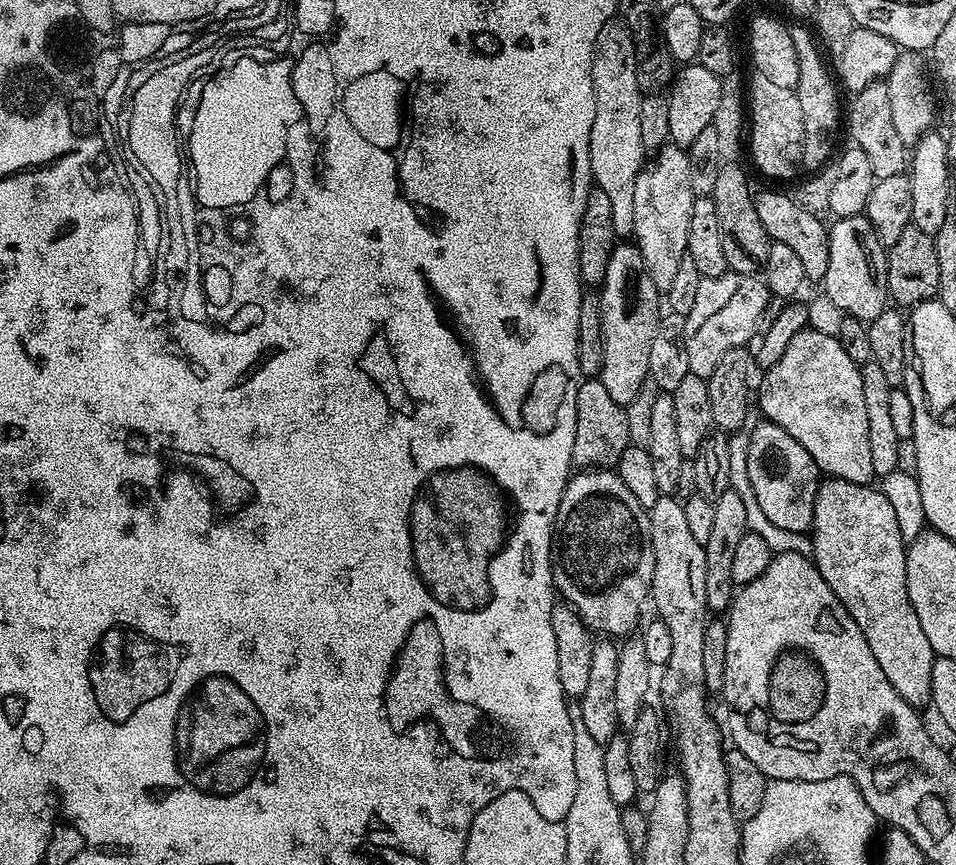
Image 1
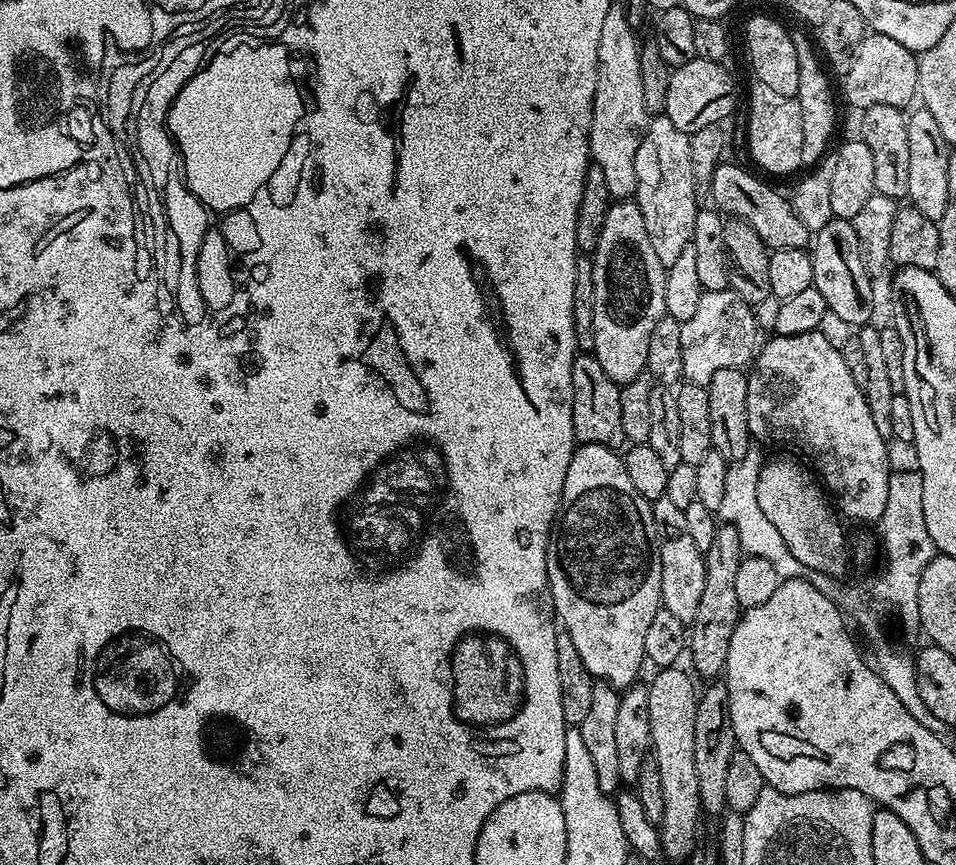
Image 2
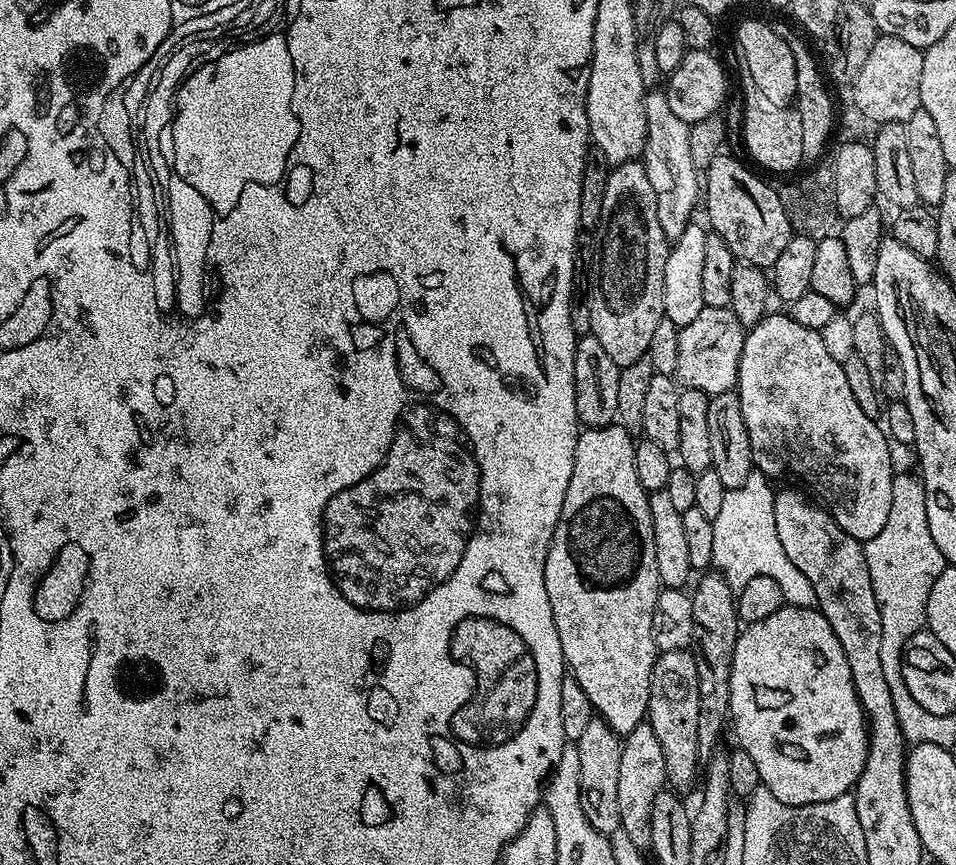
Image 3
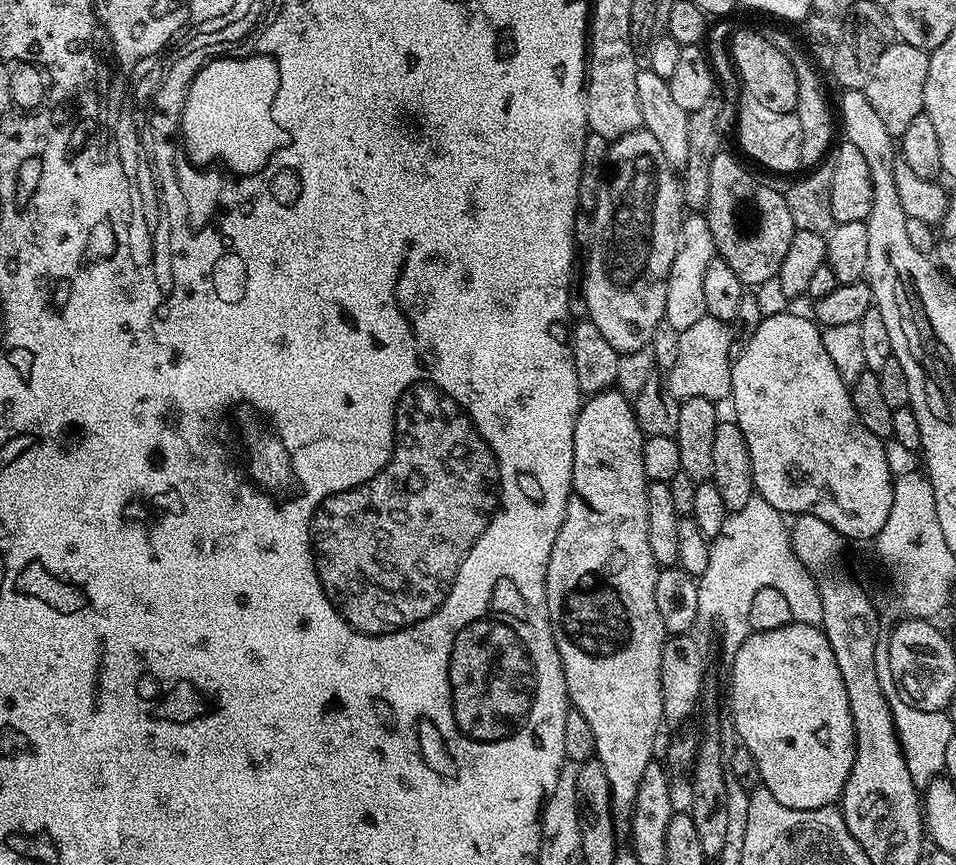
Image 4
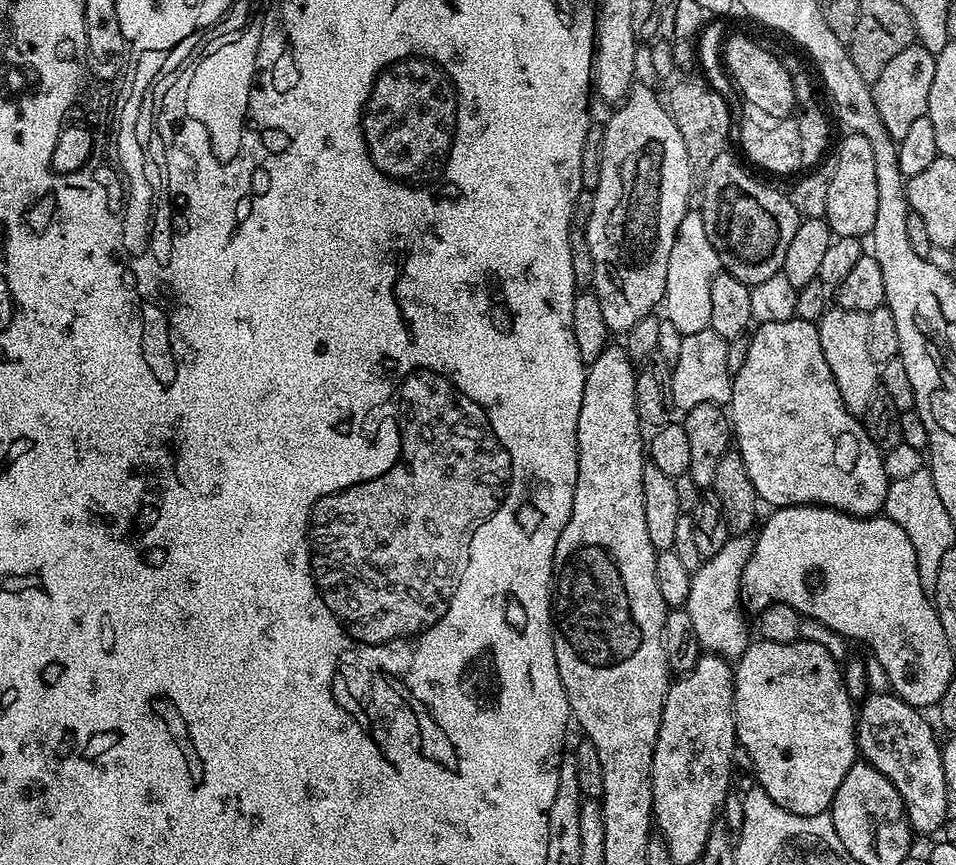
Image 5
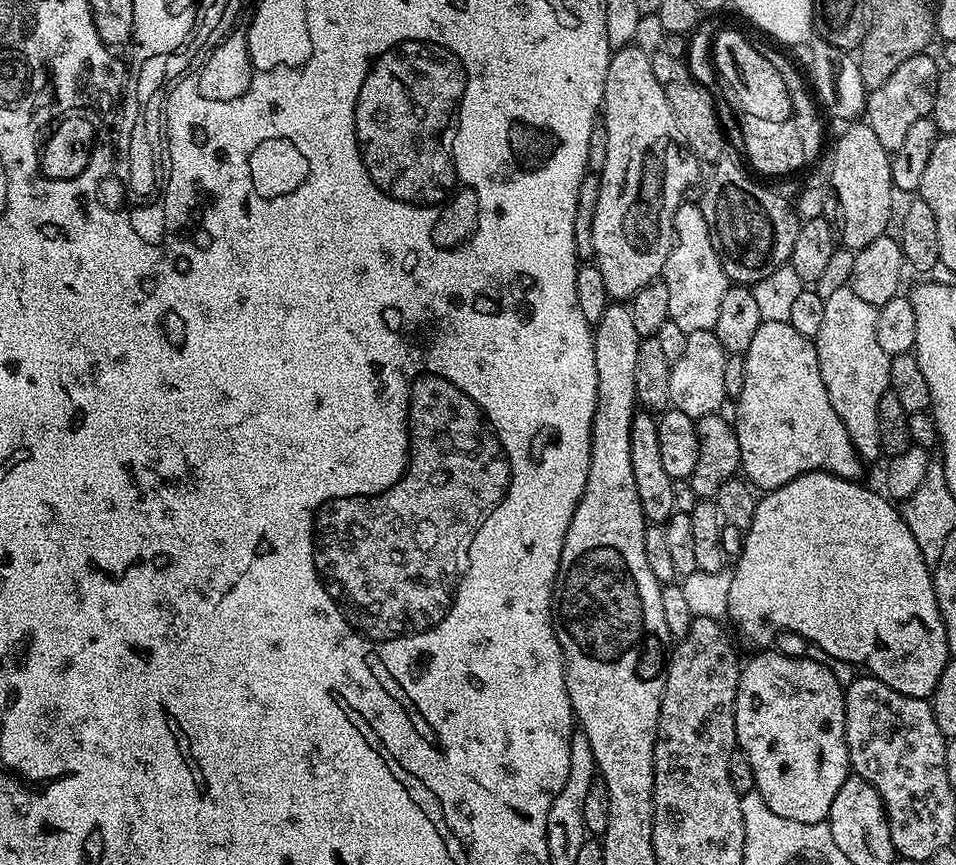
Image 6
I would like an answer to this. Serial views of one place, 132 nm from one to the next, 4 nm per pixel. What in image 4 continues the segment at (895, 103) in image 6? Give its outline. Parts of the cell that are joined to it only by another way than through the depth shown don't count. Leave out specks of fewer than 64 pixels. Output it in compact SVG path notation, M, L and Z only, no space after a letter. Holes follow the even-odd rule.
M889 42L878 54L878 62L874 62L874 70L870 70L870 78L863 88L863 94L874 106L878 118L882 118L882 126L886 126L893 138L906 134L913 118L924 111L924 91L926 90L926 70L929 53L918 46L910 46L903 42Z

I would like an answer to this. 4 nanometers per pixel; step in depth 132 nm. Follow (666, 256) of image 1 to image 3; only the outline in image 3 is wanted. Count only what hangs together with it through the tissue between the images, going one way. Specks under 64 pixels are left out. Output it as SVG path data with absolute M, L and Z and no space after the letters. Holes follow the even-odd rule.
M648 90L644 94L646 110L646 146L642 163L650 178L650 186L654 186L656 195L656 217L662 234L669 242L677 240L682 230L693 223L692 211L696 208L696 199L702 196L701 177L694 174L694 166L690 163L689 124L682 122L674 109L670 107L667 91Z

